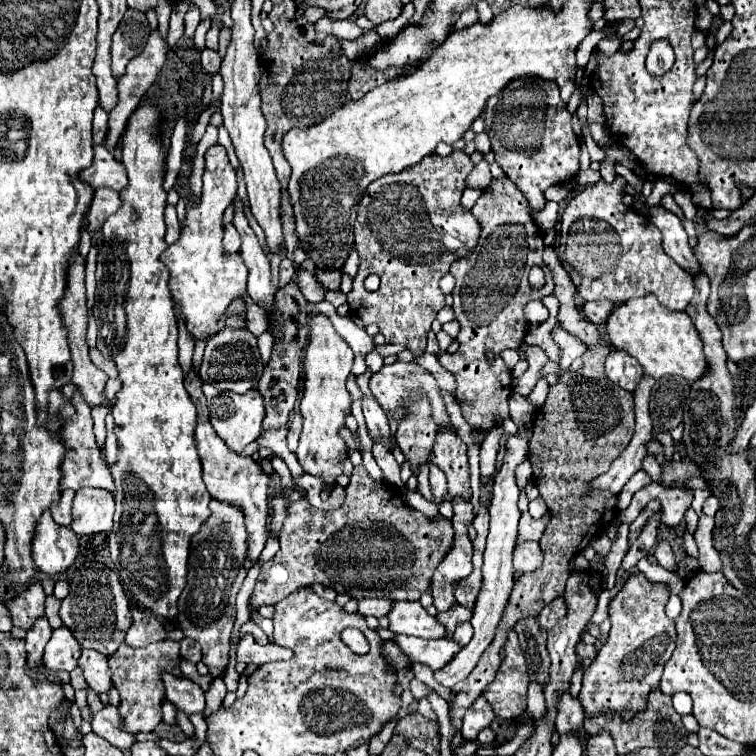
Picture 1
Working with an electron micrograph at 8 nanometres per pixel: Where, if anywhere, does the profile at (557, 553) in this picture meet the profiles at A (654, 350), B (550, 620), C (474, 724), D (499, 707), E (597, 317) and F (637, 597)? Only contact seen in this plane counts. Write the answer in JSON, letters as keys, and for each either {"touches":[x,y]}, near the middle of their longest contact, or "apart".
{"A":{"touches":[607,340]},"B":{"touches":[550,603]},"C":{"touches":[471,704]},"D":{"touches":[494,677]},"E":{"touches":[588,319]},"F":"apart"}

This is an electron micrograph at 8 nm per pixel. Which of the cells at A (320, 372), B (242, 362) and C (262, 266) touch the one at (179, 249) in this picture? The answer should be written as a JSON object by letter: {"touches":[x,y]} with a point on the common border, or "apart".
{"A":"apart","B":{"touches":[225,326]},"C":{"touches":[247,270]}}

